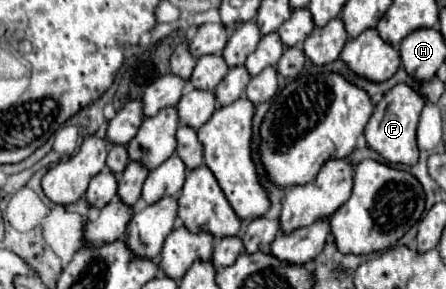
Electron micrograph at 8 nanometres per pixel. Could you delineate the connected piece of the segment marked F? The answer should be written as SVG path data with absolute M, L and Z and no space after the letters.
M398 83L394 85L382 101L376 105L374 115L370 117L366 125L366 141L368 145L378 151L388 163L404 163L404 165L414 165L418 161L418 145L416 145L416 125L418 117L422 111L422 105L426 99L408 83Z

